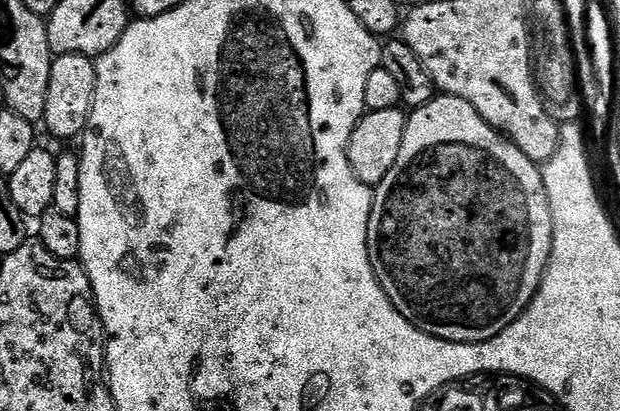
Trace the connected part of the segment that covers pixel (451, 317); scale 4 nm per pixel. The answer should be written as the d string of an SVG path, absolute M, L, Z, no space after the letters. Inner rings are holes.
M436 96L432 102L424 106L414 107L410 111L405 140L401 140L401 153L393 168L389 168L389 176L381 180L381 184L374 187L373 208L369 216L369 232L367 233L367 251L375 279L389 296L389 300L405 316L405 320L412 322L421 332L437 336L441 340L450 342L488 342L493 336L505 332L513 320L517 320L525 312L525 308L539 291L543 273L551 259L553 248L553 216L549 208L547 189L543 183L542 169L521 148L517 148L504 138L498 130L494 130L477 111L465 100L450 96Z

